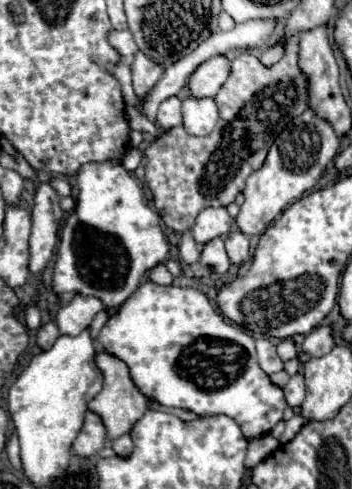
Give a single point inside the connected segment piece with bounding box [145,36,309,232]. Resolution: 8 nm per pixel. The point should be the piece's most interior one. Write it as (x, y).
(186, 173)

